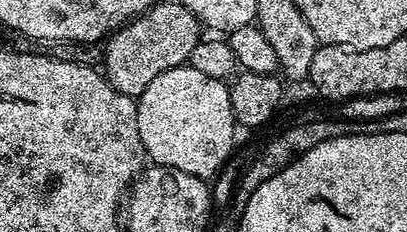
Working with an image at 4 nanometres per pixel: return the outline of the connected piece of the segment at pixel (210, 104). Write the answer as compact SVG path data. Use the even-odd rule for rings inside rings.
M190 65L174 67L155 77L147 89L137 97L137 129L141 132L141 145L146 158L156 167L177 169L198 179L210 180L223 167L223 162L235 147L237 124L231 93L224 80L209 77Z

